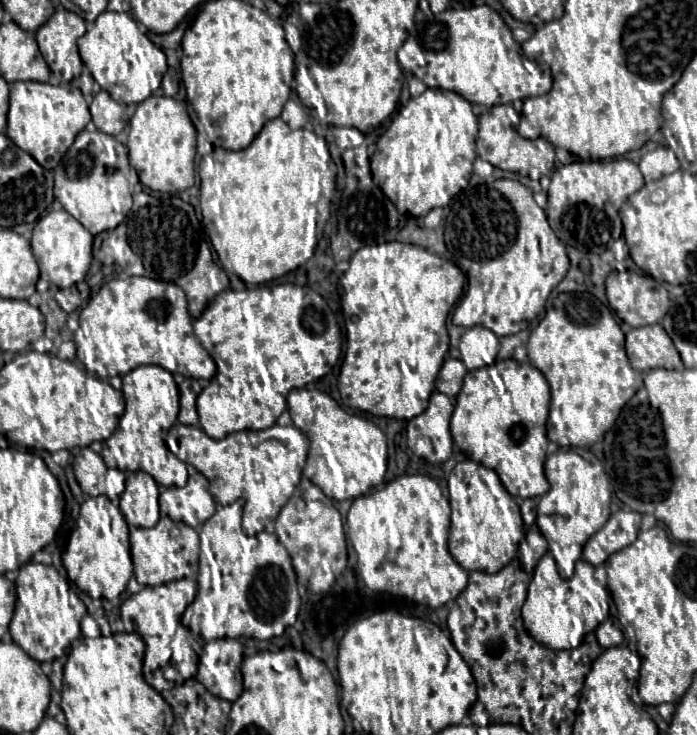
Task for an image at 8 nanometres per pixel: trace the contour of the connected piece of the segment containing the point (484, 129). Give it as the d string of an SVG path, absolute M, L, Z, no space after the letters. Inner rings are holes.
M494 105L490 111L486 111L480 119L480 133L476 139L478 155L484 157L494 167L502 171L519 173L530 176L532 180L540 180L544 175L550 174L554 168L555 149L554 146L544 138L529 140L518 135L518 113L512 105Z

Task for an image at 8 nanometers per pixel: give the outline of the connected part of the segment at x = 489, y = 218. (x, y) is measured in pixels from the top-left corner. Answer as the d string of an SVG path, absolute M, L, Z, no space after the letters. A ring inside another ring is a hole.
M496 179L456 195L446 217L444 237L454 263L468 277L468 291L458 301L452 323L484 325L498 337L527 329L570 267L566 247L550 229L544 209L536 205L532 191L514 179ZM520 321L526 323L515 329Z

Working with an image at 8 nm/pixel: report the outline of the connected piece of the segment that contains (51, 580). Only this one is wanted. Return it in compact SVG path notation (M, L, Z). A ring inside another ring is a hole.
M26 563L20 567L16 579L16 609L10 621L10 635L36 661L58 659L68 645L80 637L80 621L86 607L77 595L77 587L62 576L52 565Z

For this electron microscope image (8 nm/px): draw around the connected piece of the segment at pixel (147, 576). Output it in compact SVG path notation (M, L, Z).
M162 515L160 521L150 529L130 529L130 553L134 563L134 577L140 585L162 585L168 581L194 577L198 573L198 555L200 555L200 541L198 533L184 525L182 521L172 521L170 517Z

